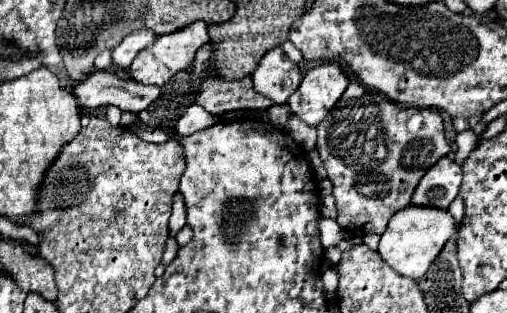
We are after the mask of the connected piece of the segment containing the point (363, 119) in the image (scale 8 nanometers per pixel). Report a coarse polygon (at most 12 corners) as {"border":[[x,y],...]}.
{"border":[[351,83],[317,127],[349,233],[381,235],[449,153],[435,109]]}

